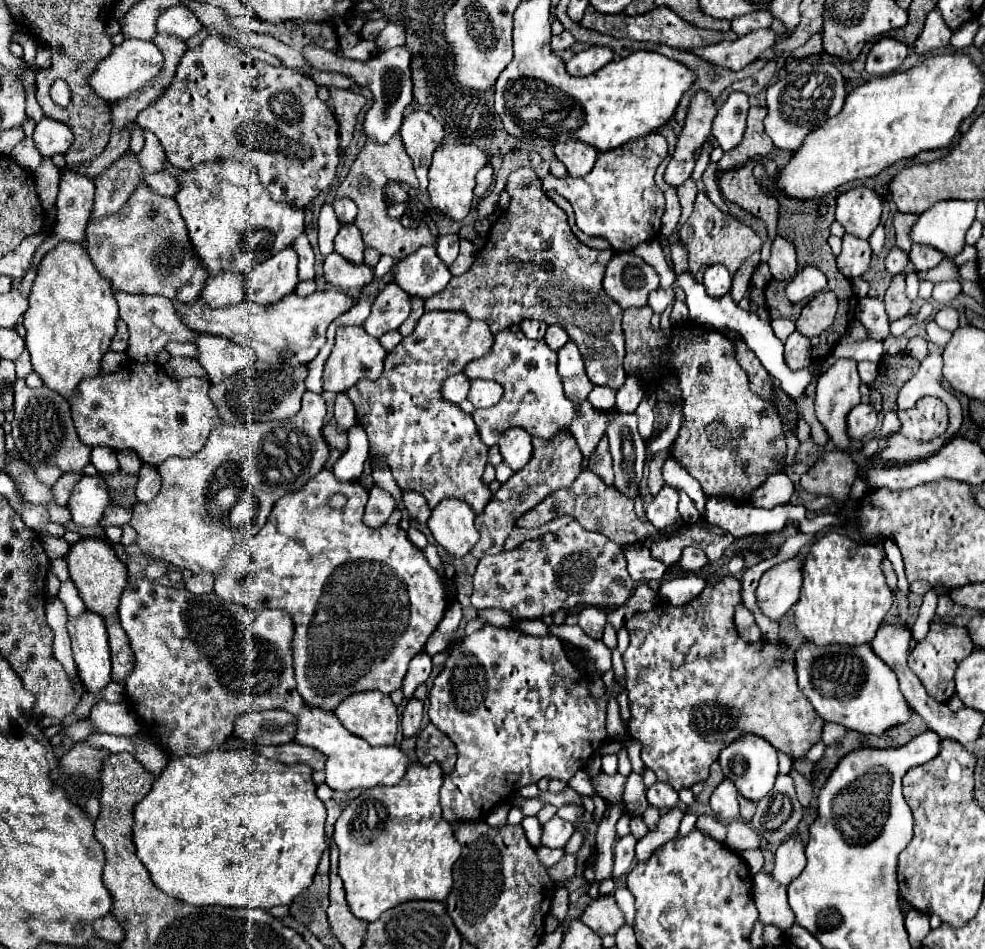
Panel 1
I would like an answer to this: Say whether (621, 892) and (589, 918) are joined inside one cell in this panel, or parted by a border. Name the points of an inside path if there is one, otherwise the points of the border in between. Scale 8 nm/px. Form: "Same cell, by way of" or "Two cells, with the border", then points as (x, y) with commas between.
Two cells, with the border (613, 894), (616, 898), (616, 901), (618, 902), (619, 908), (622, 910), (622, 913), (624, 913), (625, 924)

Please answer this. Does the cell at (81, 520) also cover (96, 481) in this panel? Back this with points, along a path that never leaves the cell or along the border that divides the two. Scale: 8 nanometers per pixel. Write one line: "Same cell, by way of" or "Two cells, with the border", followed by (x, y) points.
Same cell, by way of (88, 500)

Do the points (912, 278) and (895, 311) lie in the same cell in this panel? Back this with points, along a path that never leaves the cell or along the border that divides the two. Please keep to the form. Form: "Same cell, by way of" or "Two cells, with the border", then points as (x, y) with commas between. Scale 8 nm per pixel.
Two cells, with the border (906, 272), (906, 293), (907, 296), (910, 298), (910, 301), (915, 306)

